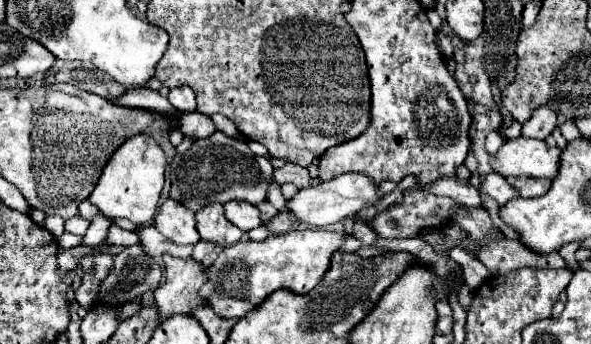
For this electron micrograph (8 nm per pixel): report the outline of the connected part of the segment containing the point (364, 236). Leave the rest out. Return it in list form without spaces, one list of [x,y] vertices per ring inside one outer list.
[[[367,206],[367,208],[363,210],[362,214],[361,212],[357,214],[356,220],[353,223],[351,235],[360,240],[365,246],[372,245],[377,239],[377,235],[371,229],[367,221],[374,217],[377,213],[378,211],[374,206]]]

